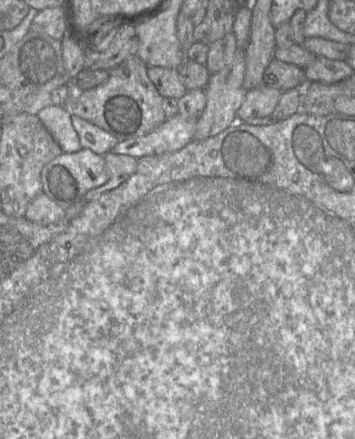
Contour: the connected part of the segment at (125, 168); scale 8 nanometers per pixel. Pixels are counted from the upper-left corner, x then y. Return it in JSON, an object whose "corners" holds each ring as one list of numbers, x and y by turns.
{"corners":[[108,152,103,157,109,172,109,180,104,185,87,192,82,201,89,202,102,193,116,188,133,175,137,169,137,159,129,155]]}

